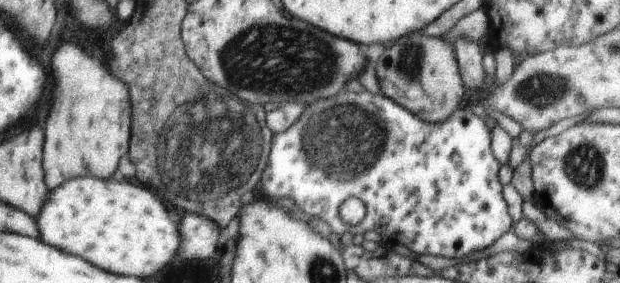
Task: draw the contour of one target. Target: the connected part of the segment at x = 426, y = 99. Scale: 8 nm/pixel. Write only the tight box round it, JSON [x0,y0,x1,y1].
[375,33,464,122]

